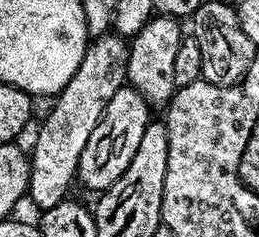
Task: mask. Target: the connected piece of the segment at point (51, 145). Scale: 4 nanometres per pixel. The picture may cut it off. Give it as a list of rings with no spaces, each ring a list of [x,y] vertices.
[[[103,35],[95,36],[93,40],[89,42],[86,46],[86,54],[80,62],[80,67],[77,68],[76,73],[72,77],[71,81],[68,83],[63,90],[61,90],[57,96],[53,98],[52,103],[54,106],[50,109],[50,114],[42,121],[42,126],[38,129],[38,138],[34,141],[34,153],[29,154],[30,158],[30,188],[28,190],[28,201],[31,201],[35,205],[38,211],[43,209],[51,209],[56,207],[56,203],[67,200],[68,194],[66,193],[70,189],[70,184],[75,184],[76,178],[78,176],[78,164],[80,163],[80,151],[84,151],[84,143],[88,143],[88,135],[92,135],[92,130],[95,129],[96,123],[100,123],[100,115],[104,111],[104,107],[108,107],[108,99],[112,99],[112,95],[116,95],[116,91],[120,91],[126,84],[126,68],[128,67],[128,55],[130,54],[130,47],[127,38],[120,37],[117,35]]]

